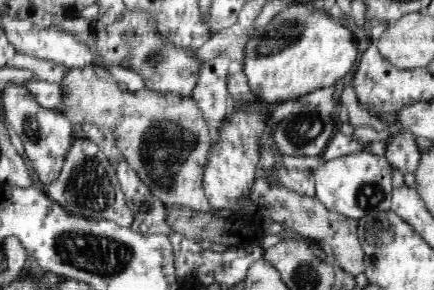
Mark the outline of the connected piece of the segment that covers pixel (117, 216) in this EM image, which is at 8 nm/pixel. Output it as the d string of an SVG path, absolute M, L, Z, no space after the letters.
M87 138L78 139L72 143L60 175L47 185L44 191L47 196L63 205L64 209L74 213L75 216L112 220L123 227L129 227L134 219L110 157L99 148L98 144Z

